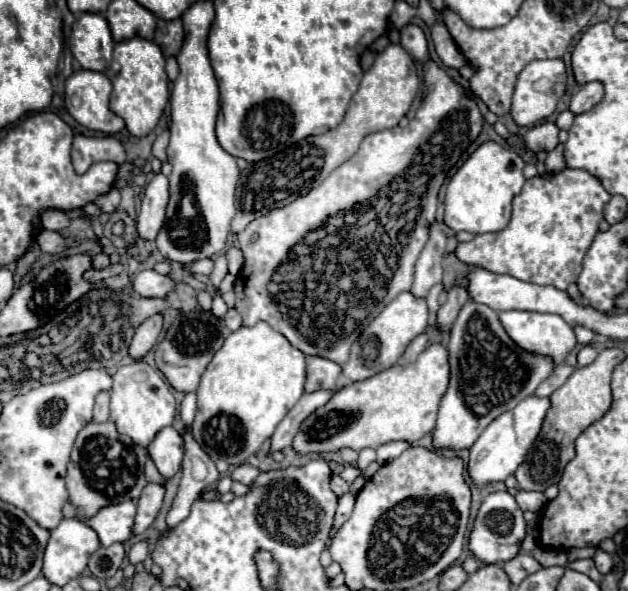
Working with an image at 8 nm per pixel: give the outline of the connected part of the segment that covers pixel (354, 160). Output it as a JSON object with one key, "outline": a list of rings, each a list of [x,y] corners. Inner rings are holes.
{"outline":[[[408,24],[400,30],[402,48],[422,64],[426,96],[416,108],[416,116],[406,128],[390,128],[366,136],[360,150],[342,166],[338,166],[318,188],[294,200],[286,208],[256,218],[238,234],[238,246],[244,252],[244,266],[236,278],[236,310],[244,326],[254,326],[258,320],[268,322],[288,338],[292,346],[308,356],[322,356],[344,364],[352,342],[362,328],[382,312],[400,292],[410,290],[414,264],[428,242],[430,224],[436,218],[438,192],[444,184],[446,170],[452,168],[462,152],[480,136],[484,116],[478,110],[476,98],[454,82],[444,68],[432,62],[428,42],[420,26]],[[350,208],[376,208],[370,224],[350,224]]]}

